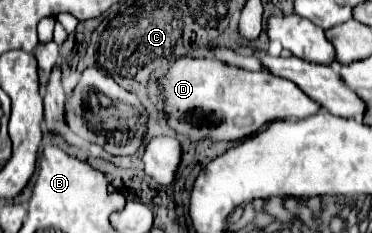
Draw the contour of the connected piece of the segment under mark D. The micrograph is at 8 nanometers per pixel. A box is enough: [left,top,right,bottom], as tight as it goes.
[158,57,320,141]

